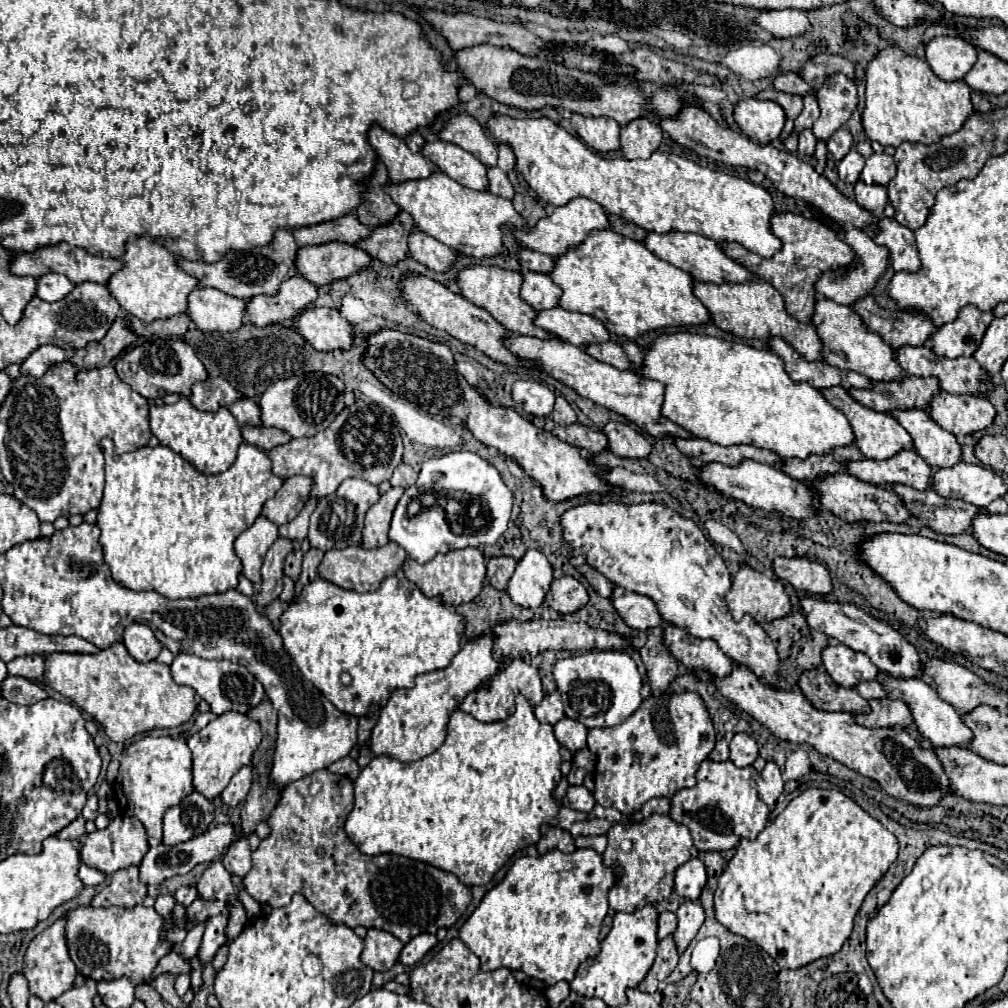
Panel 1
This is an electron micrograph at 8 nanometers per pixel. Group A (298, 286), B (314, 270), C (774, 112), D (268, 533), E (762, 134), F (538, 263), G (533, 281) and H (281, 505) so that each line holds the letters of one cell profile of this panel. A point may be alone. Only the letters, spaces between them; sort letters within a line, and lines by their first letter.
A
B
C E
D
F
G
H

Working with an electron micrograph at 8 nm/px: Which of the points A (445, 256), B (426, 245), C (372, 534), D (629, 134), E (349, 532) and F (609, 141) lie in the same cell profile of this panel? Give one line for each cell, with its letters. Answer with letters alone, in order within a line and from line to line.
A B
C
D
E
F

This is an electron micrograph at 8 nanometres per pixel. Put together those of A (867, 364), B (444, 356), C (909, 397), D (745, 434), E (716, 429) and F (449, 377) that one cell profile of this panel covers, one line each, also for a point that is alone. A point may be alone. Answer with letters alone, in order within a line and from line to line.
A
B F
C
D E

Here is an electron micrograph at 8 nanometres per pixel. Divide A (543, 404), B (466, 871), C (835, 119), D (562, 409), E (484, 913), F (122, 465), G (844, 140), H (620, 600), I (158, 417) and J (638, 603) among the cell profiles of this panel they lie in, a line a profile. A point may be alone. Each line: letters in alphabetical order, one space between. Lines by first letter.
A
B
C
D
E
F
G
H J
I

